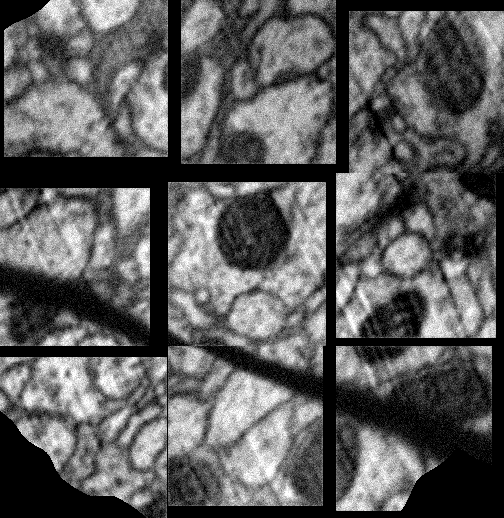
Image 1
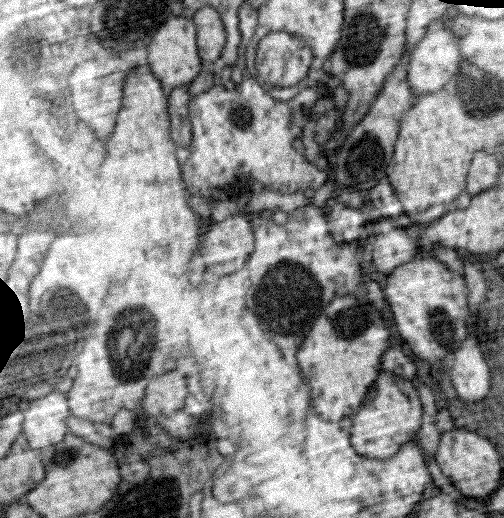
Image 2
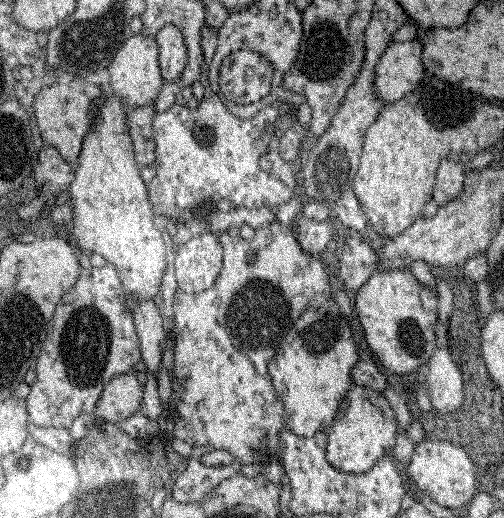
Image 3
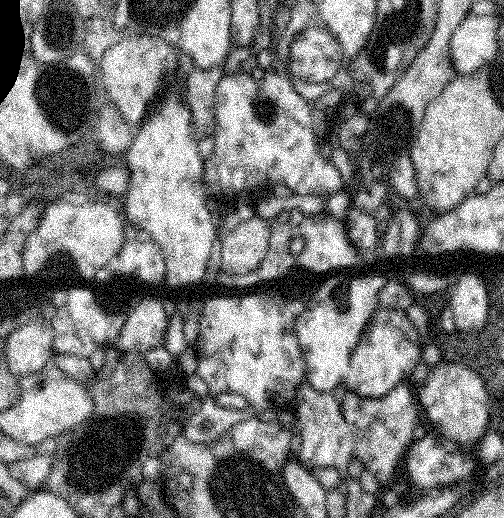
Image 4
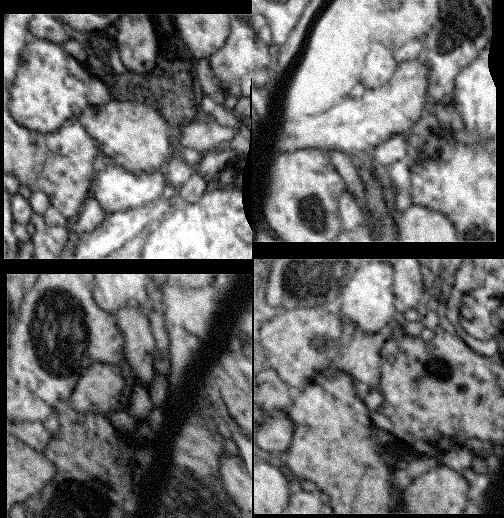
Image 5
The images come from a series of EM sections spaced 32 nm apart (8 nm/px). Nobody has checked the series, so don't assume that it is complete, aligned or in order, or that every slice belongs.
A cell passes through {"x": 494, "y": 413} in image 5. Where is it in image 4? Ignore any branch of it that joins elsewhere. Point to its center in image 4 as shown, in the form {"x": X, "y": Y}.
{"x": 262, "y": 134}

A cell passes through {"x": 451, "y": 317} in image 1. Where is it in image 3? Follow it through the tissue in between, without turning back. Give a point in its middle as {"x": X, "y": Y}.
{"x": 93, "y": 338}

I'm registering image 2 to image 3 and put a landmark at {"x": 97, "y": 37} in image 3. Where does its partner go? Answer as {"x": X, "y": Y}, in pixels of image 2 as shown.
{"x": 137, "y": 15}

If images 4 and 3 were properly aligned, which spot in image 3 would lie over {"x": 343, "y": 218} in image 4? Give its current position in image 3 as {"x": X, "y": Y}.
{"x": 293, "y": 226}

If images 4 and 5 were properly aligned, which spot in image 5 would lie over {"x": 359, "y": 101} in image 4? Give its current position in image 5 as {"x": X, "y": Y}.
{"x": 253, "y": 32}

